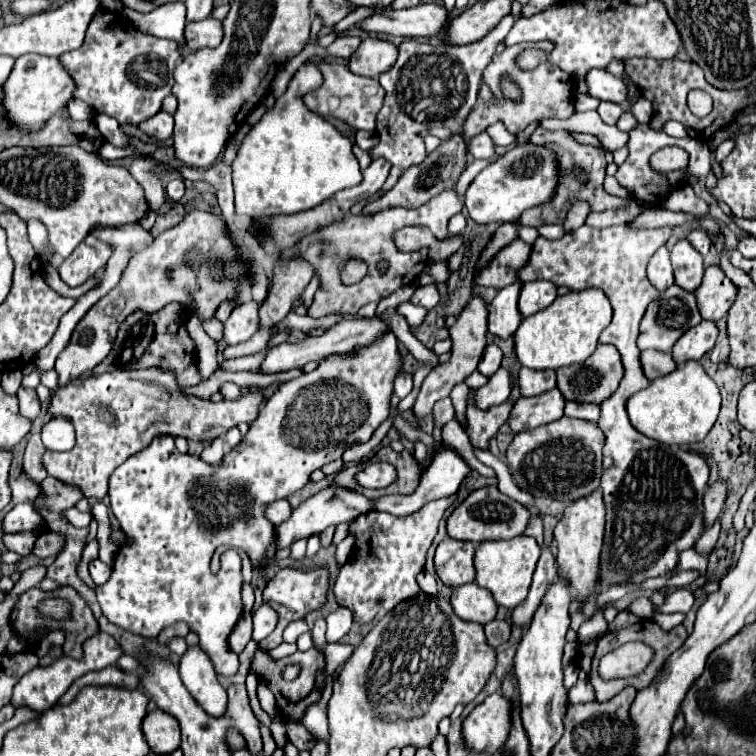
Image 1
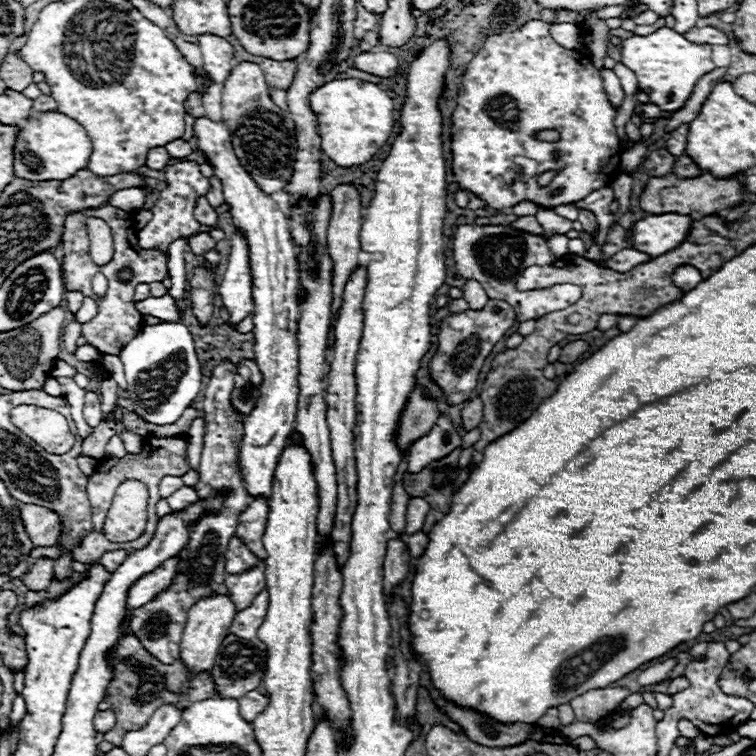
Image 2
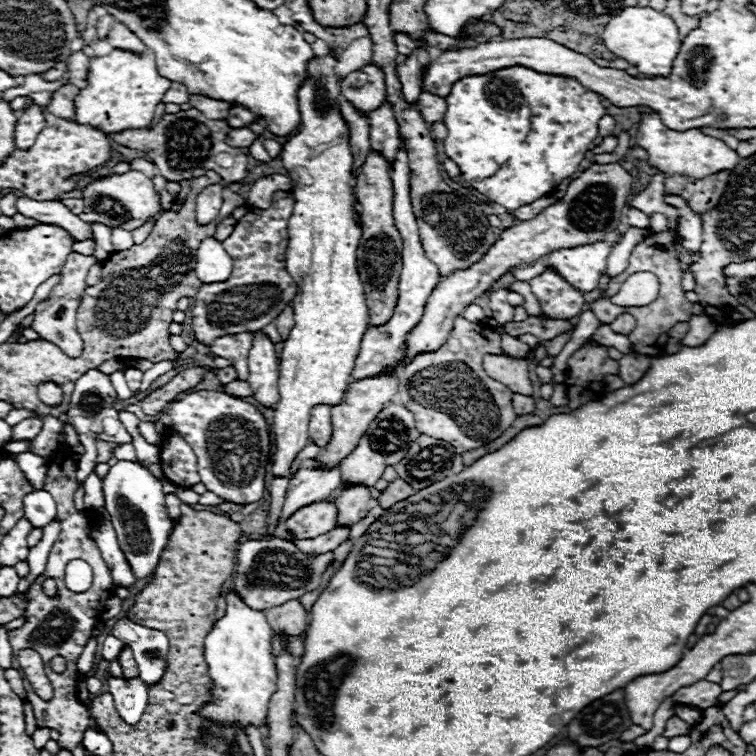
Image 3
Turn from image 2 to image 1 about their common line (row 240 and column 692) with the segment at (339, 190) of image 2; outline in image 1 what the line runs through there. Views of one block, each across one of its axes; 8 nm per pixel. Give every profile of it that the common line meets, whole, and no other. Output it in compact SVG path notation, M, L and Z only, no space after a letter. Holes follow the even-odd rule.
M702 320L696 328L690 328L672 348L672 356L678 366L684 366L688 360L700 360L706 352L712 350L718 338L716 322Z

